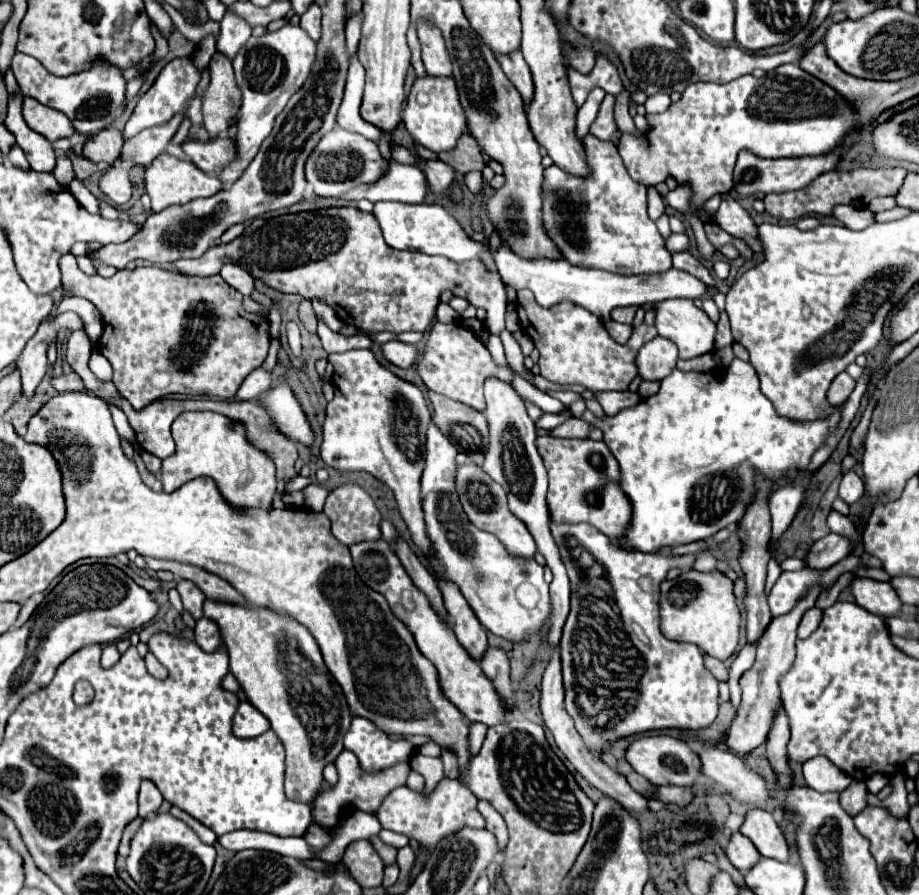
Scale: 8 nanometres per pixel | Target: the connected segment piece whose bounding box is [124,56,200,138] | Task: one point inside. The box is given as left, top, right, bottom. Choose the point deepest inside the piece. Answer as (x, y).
(173, 90)

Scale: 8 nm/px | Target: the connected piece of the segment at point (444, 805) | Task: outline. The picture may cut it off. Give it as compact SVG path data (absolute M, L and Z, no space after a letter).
M442 778L430 794L424 790L412 792L412 788L408 788L408 786L392 790L384 798L376 816L382 824L382 828L404 834L412 840L418 840L422 844L422 848L430 854L442 838L446 838L446 836L450 836L462 828L484 828L486 820L478 812L476 802L478 802L476 796L462 782L452 780L452 778Z

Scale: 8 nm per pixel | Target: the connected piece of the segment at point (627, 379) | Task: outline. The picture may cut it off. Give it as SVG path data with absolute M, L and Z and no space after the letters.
M528 290L518 292L518 314L522 330L532 338L534 346L540 350L540 374L556 384L572 386L582 384L592 392L604 390L628 390L630 382L638 376L636 355L646 342L657 336L654 326L645 323L633 329L639 336L631 337L627 344L616 344L606 332L604 324L584 308L562 302L550 310L544 310L536 304L534 296Z

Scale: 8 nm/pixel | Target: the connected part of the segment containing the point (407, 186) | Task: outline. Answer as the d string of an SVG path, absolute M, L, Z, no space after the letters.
M394 162L378 182L362 184L342 194L340 198L346 198L346 200L368 198L370 202L392 200L392 202L404 202L404 204L420 204L426 200L426 192L428 192L428 180L420 168Z

